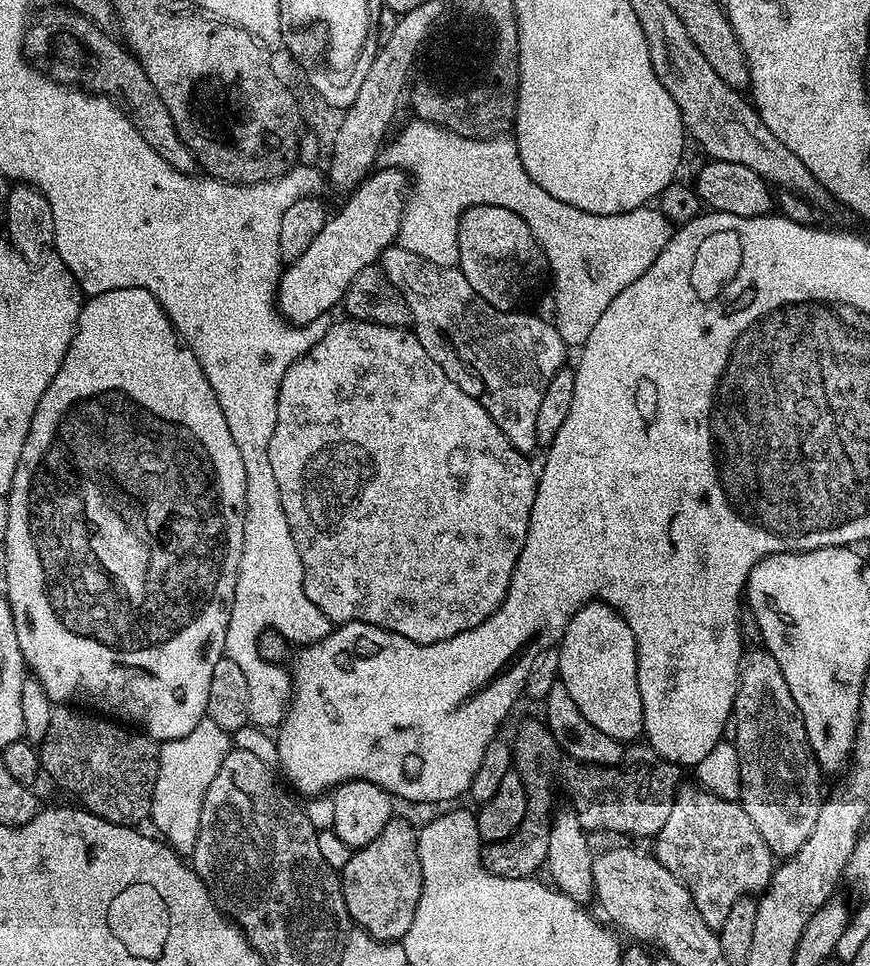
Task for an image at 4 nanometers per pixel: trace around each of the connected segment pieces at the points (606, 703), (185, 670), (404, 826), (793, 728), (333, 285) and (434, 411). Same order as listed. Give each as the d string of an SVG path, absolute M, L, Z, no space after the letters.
M586 602L580 607L578 621L580 632L569 631L566 636L566 683L570 698L574 698L574 706L590 722L590 726L598 726L602 734L610 734L610 738L621 742L636 742L644 736L644 711L642 710L642 694L638 690L640 666L636 658L636 639L627 622L608 604Z
M123 288L123 289L122 289L122 290L106 290L106 291L105 291L105 292L103 292L103 293L102 293L102 294L98 294L98 295L97 295L97 296L90 296L90 297L87 297L87 299L85 299L85 300L84 300L84 301L83 301L83 304L82 304L82 307L81 307L81 309L80 309L80 317L79 317L79 318L78 318L78 322L77 322L77 323L76 323L76 326L75 326L75 329L74 329L74 331L73 331L73 333L72 333L72 341L70 341L70 343L69 343L69 344L67 344L67 346L66 346L66 347L65 347L65 350L64 350L64 357L63 357L63 358L62 358L62 366L58 366L58 367L57 367L57 368L56 368L56 373L55 373L55 374L54 374L54 378L53 378L53 379L52 379L52 381L51 381L51 382L50 382L50 383L49 383L49 384L48 384L48 385L47 385L47 386L46 386L46 390L45 390L45 391L44 391L44 392L41 392L41 394L40 394L40 401L39 401L39 402L38 402L38 406L37 406L37 407L36 407L36 408L34 408L34 409L33 409L33 410L32 410L32 421L31 421L31 422L30 422L30 430L29 430L29 431L28 431L28 432L25 432L25 433L24 433L24 445L23 445L23 446L22 446L22 454L21 454L21 455L20 455L20 456L18 456L18 457L16 457L16 473L15 473L15 474L14 474L14 486L13 486L13 487L12 487L12 488L9 488L9 489L8 489L8 494L7 494L7 497L6 497L6 499L7 499L7 501L8 501L8 525L7 525L7 526L6 526L6 534L5 534L5 535L4 535L4 536L3 536L3 537L2 537L2 544L4 544L4 588L5 588L5 589L4 589L4 588L3 588L3 591L4 591L4 592L5 592L5 593L6 593L6 595L7 595L7 597L8 597L8 605L9 605L9 606L10 606L10 610L11 610L11 611L12 611L12 613L13 613L13 614L14 614L14 630L15 630L15 631L16 631L16 633L17 633L17 634L18 634L18 646L19 646L19 647L20 647L20 649L21 649L21 650L22 650L22 654L23 654L23 655L24 655L24 662L25 662L25 665L26 665L26 668L27 668L27 671L28 671L28 672L29 672L29 673L31 673L31 675L32 675L32 676L33 676L33 677L34 677L34 678L35 678L35 679L36 679L36 681L38 681L38 682L39 682L39 684L40 684L40 685L41 685L41 686L42 686L42 690L46 690L46 694L47 694L47 695L48 695L48 697L50 697L50 698L51 698L51 700L53 700L53 702L55 702L55 703L56 703L56 704L57 704L57 705L60 705L60 706L64 706L64 705L67 705L67 704L68 704L68 703L69 703L69 702L75 702L75 703L76 703L76 704L77 704L77 705L80 705L80 706L83 706L83 707L84 707L84 708L85 708L85 709L88 709L88 710L95 710L95 711L96 711L96 712L97 712L97 713L100 713L100 714L103 714L103 715L104 715L104 716L105 716L105 717L108 717L108 718L115 718L115 719L116 719L116 720L117 720L117 721L120 721L120 722L127 722L127 723L128 723L128 724L129 724L129 725L132 725L132 726L139 726L139 727L140 727L140 728L141 728L141 729L143 729L143 731L144 731L144 732L145 732L145 733L146 733L146 734L147 734L147 736L148 736L148 737L150 737L150 738L151 738L151 740L154 740L154 741L157 741L157 742L163 742L163 741L166 741L166 740L177 740L177 739L178 739L178 738L186 738L186 734L190 734L190 730L194 730L194 726L198 726L198 722L199 722L199 721L202 721L202 720L204 720L204 719L205 719L205 718L206 718L206 713L207 713L207 710L208 710L208 699L209 699L209 698L210 698L210 678L211 678L211 677L212 677L212 676L213 676L213 674L214 674L214 666L215 666L215 664L217 664L217 662L219 662L219 660L220 660L220 659L221 659L221 657L223 657L223 656L224 656L224 655L225 655L225 651L224 651L224 639L225 639L225 638L226 638L226 630L227 630L227 629L228 629L228 627L229 627L229 626L230 626L230 610L231 610L231 609L232 609L232 603L233 603L233 602L234 602L234 590L235 590L235 589L236 589L236 583L237 583L237 582L238 582L238 574L239 574L239 573L240 573L240 559L241 559L241 558L242 558L242 554L243 554L243 553L244 553L244 511L245 511L245 510L246 510L246 470L242 470L242 454L238 454L238 446L234 446L234 437L233 437L233 436L231 436L231 435L230 435L230 426L226 426L226 414L222 414L222 406L221 406L221 405L220 405L220 403L219 403L219 402L218 402L218 398L217 398L217 397L216 397L216 395L215 395L215 394L214 394L214 390L213 390L213 389L212 389L212 387L211 387L211 386L210 386L210 382L209 382L209 381L208 381L208 379L207 379L207 378L206 378L206 374L205 374L205 373L204 373L204 371L203 371L203 370L202 370L202 366L201 366L201 365L200 365L200 363L199 363L199 362L198 362L198 358L194 358L194 354L193 354L193 353L192 353L192 350L191 350L191 348L189 348L189 347L188 347L188 345L187 345L187 344L185 344L185 343L184 343L184 341L183 341L183 340L181 340L181 338L180 338L180 335L178 335L178 334L177 334L177 333L176 333L176 328L175 328L175 326L174 326L174 325L173 325L173 324L172 324L172 323L171 323L171 322L170 322L170 318L169 318L169 317L168 317L168 315L166 315L166 314L165 314L165 313L164 313L164 311L163 311L163 310L162 310L162 306L161 306L161 305L160 305L160 304L159 304L159 302L157 302L157 300L156 300L156 299L155 299L155 298L154 298L154 294L150 294L150 290L142 290L142 289L141 289L141 288Z
M394 818L386 822L386 830L382 830L374 842L355 849L350 862L346 862L339 873L349 921L376 940L403 941L414 922L415 907L423 886L416 837L417 829L412 828L410 821Z
M756 647L753 652L745 651L741 655L740 681L736 684L734 743L740 759L738 803L746 810L750 822L758 826L758 834L762 834L773 857L787 858L802 850L802 846L806 846L806 838L810 838L814 831L814 822L818 822L818 810L822 803L822 795L820 796L822 773L812 753L812 747L808 744L804 723L794 702L794 694L790 694L790 686L786 686L786 678L782 678L782 666L778 666L778 662L774 662L774 658L763 647Z
M381 167L373 171L358 187L353 188L348 200L337 212L333 211L325 220L322 230L318 230L318 238L306 246L304 253L291 261L280 273L280 286L276 290L276 307L287 323L297 326L309 324L319 316L329 315L332 307L343 301L348 287L362 274L362 270L373 267L379 261L381 254L391 244L397 243L400 235L400 219L404 213L406 193L410 188L410 180L399 168Z
M337 319L333 322L330 330L326 330L322 342L318 342L318 346L314 346L309 352L302 354L302 358L298 358L298 362L294 362L290 366L290 370L286 370L286 378L282 378L282 386L278 390L278 422L274 422L274 434L270 437L270 466L274 469L274 479L278 482L278 494L282 494L282 510L286 510L286 522L290 522L290 534L294 538L294 546L298 546L298 558L304 567L306 598L310 598L310 602L314 602L314 606L318 606L318 610L322 610L322 614L326 614L326 618L336 626L362 622L370 626L384 628L394 634L402 634L402 638L410 638L419 644L433 644L434 642L449 640L466 630L474 630L474 626L486 622L486 618L490 618L499 610L500 603L508 592L510 578L514 574L514 566L518 562L522 546L526 542L528 527L530 526L530 510L534 506L538 476L534 468L532 472L532 464L528 461L531 459L525 453L518 451L508 441L506 434L502 434L498 422L494 422L494 418L488 413L487 407L481 401L479 404L466 389L459 388L444 373L443 366L424 349L423 342L412 333L412 330L375 324L369 320L343 319Z

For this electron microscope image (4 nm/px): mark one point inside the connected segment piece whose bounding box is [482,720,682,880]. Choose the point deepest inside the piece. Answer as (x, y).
(633, 798)

